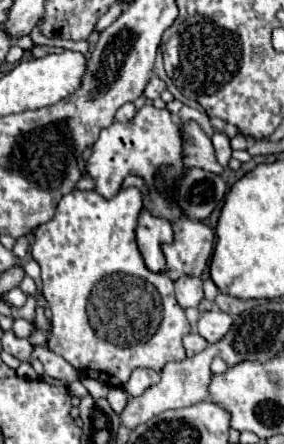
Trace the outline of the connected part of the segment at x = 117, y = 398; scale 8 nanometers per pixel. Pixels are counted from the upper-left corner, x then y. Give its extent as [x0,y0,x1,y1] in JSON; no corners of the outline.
[107,388,127,414]

